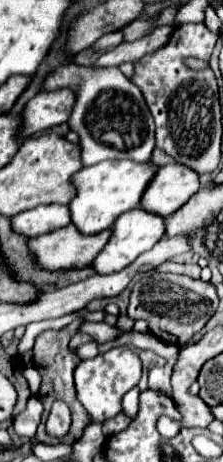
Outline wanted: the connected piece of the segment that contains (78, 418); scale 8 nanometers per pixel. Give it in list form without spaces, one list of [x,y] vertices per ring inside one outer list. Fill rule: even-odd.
[[[75,320],[71,322],[69,326],[61,328],[61,330],[47,330],[47,332],[41,332],[37,338],[35,338],[35,346],[33,346],[33,366],[39,370],[43,382],[41,382],[41,390],[39,390],[39,400],[41,400],[45,410],[41,423],[38,426],[35,437],[37,437],[41,443],[51,445],[57,444],[57,442],[63,442],[63,444],[75,444],[81,436],[83,436],[83,430],[87,428],[87,424],[91,422],[87,410],[79,404],[77,400],[77,392],[75,392],[75,384],[73,384],[73,370],[75,370],[75,364],[79,364],[79,358],[71,350],[69,350],[69,338],[79,330],[81,326],[81,320]],[[55,400],[65,400],[71,408],[71,416],[73,416],[73,424],[71,424],[71,430],[65,438],[51,438],[45,430],[45,422],[47,420],[47,414],[49,414],[49,408]]]

